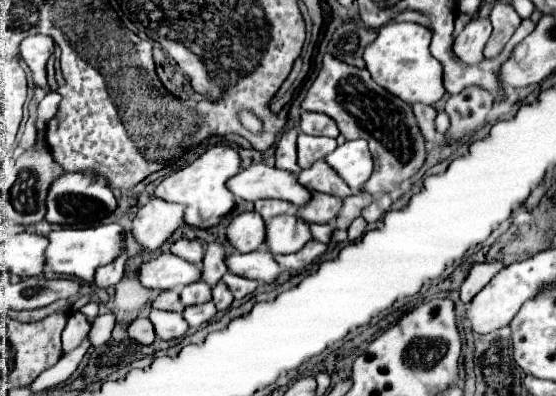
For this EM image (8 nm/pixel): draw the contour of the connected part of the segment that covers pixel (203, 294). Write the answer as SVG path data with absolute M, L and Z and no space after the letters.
M201 280L193 282L193 284L187 284L181 290L183 306L197 306L197 304L205 304L209 300L211 300L211 288L207 284L203 284Z

